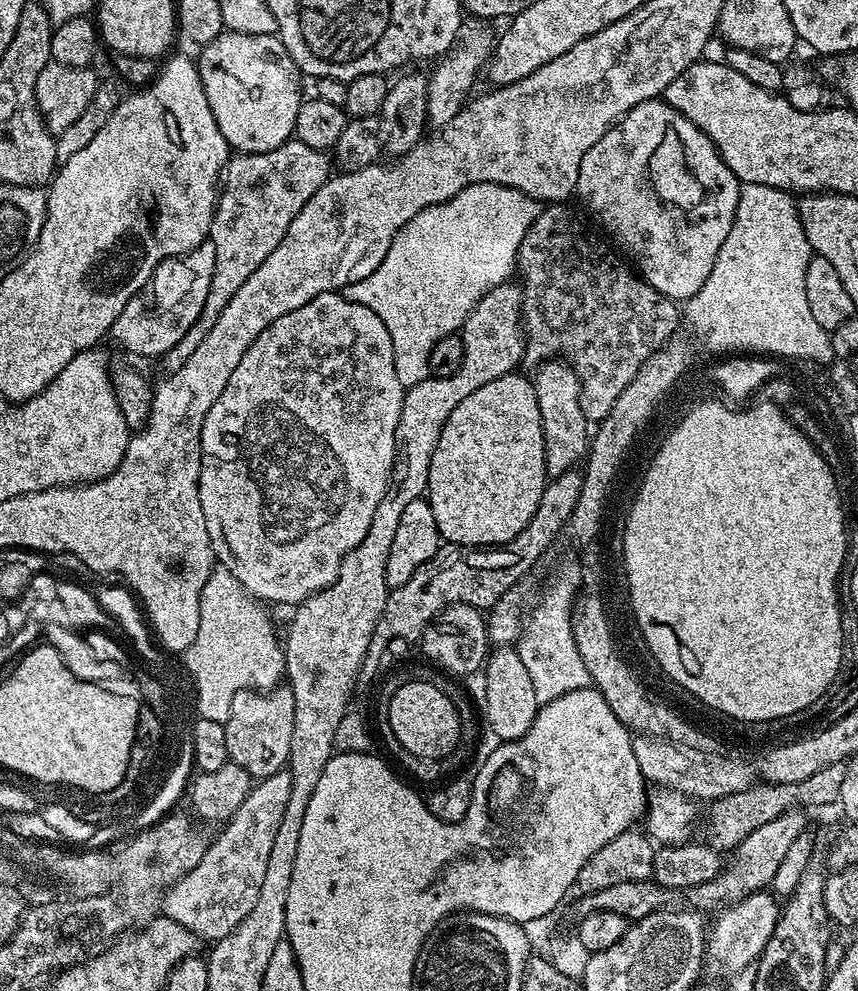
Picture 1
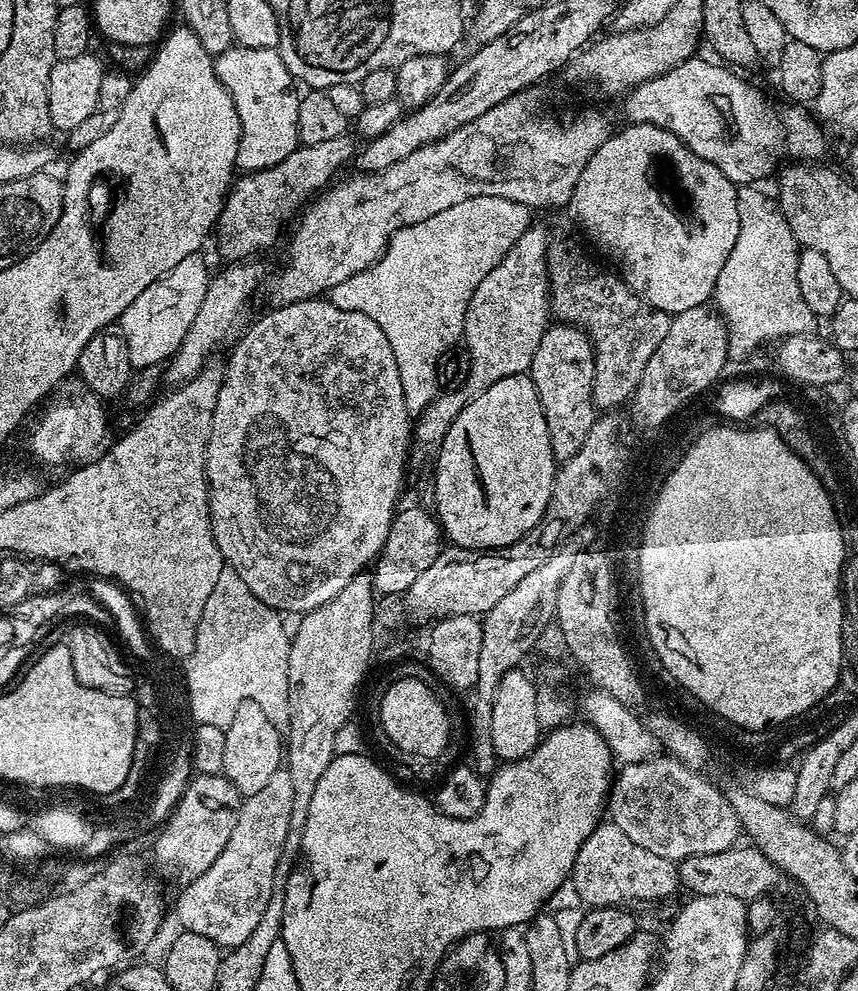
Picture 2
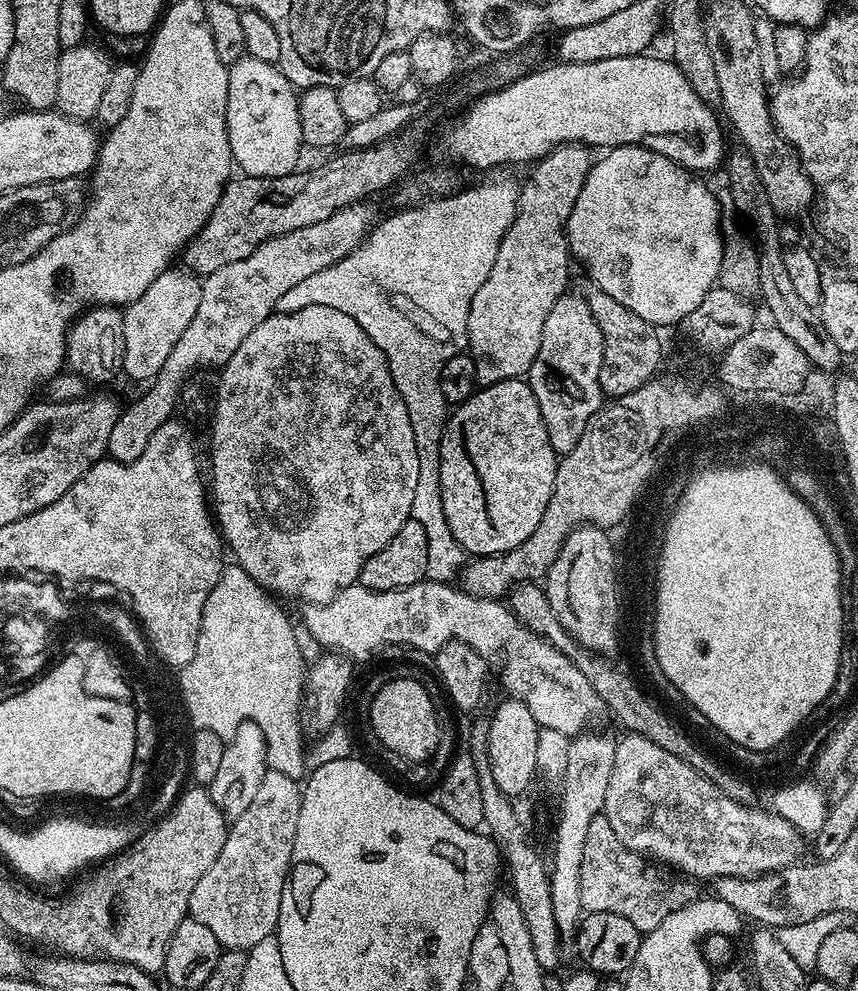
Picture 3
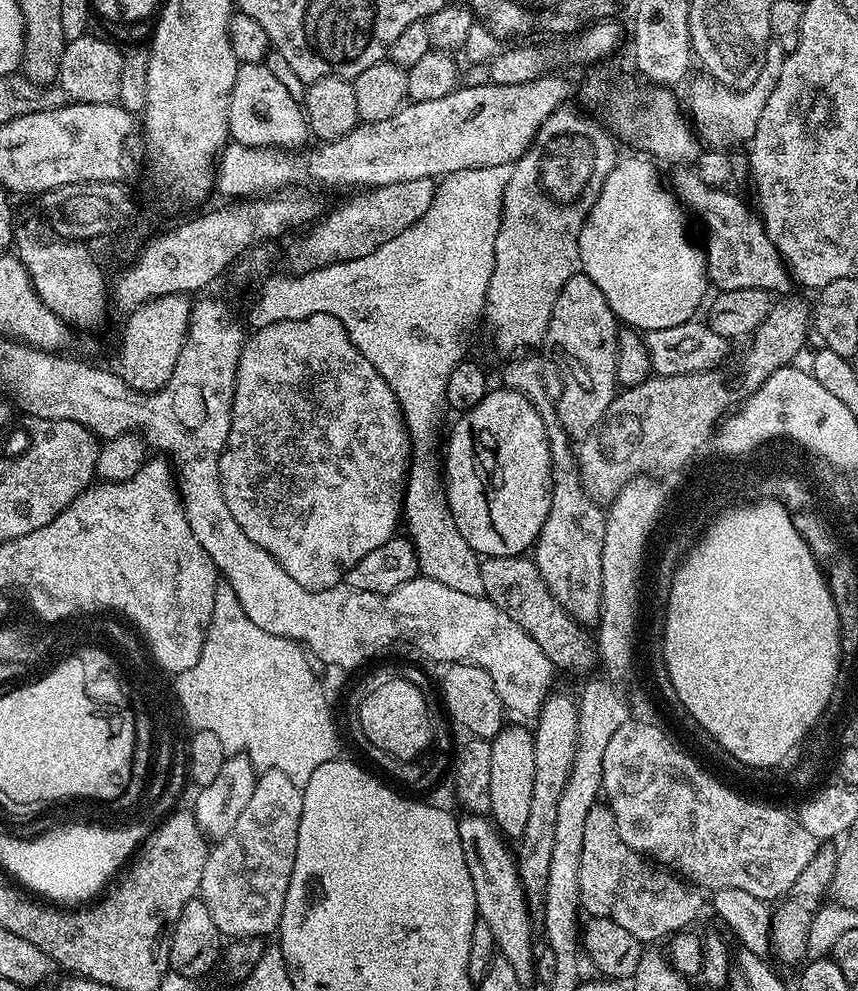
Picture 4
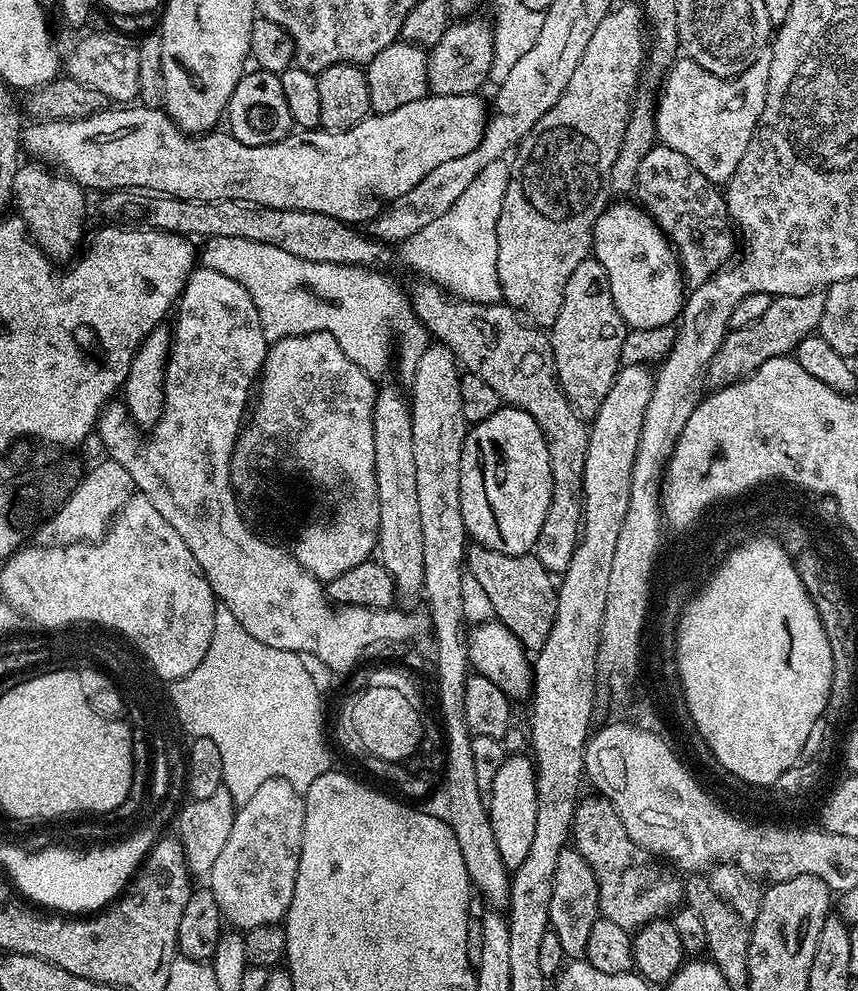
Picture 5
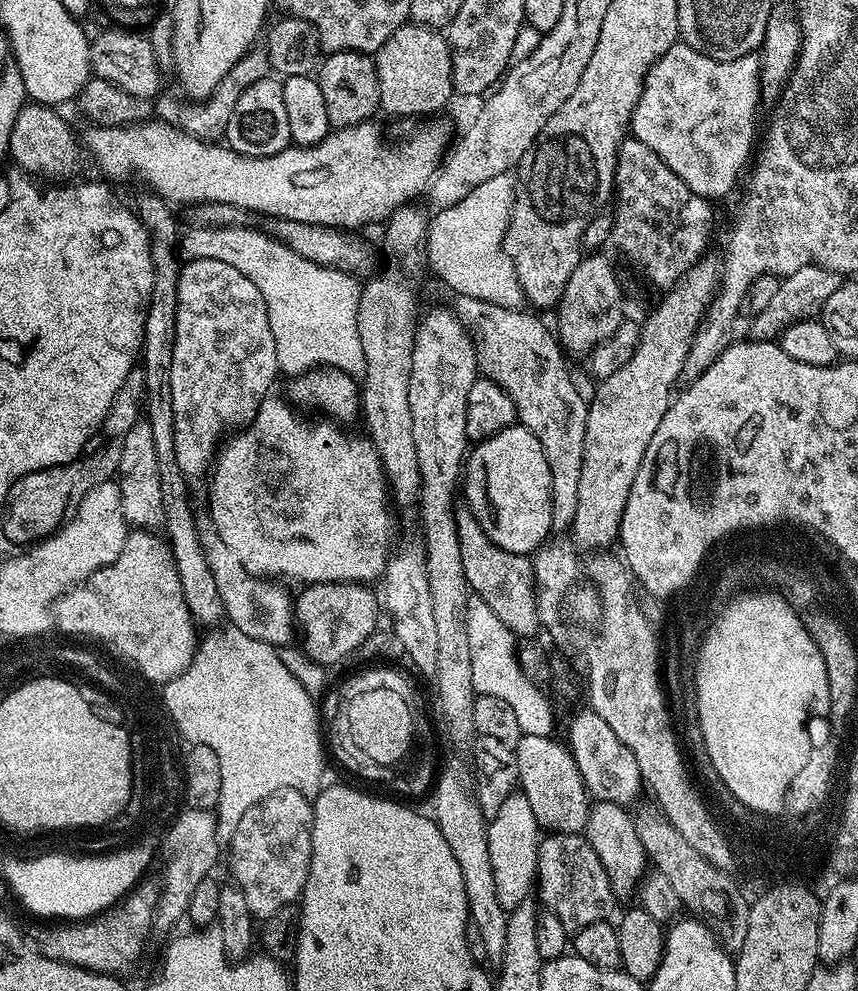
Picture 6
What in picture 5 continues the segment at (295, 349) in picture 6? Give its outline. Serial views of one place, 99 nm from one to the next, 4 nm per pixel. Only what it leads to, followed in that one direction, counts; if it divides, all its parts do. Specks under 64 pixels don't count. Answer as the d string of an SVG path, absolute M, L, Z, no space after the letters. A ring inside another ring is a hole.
M208 238L203 241L203 244L198 252L199 263L210 270L218 270L218 274L226 274L226 278L234 278L234 282L238 282L246 288L250 294L250 298L254 302L254 306L258 310L258 318L264 327L264 337L267 338L269 342L275 342L287 336L301 336L302 334L310 334L311 332L328 332L338 342L338 346L342 346L344 353L346 353L362 371L368 373L368 375L373 378L380 378L380 375L384 372L384 367L388 364L388 351L392 348L392 332L396 335L397 342L400 343L400 372L404 375L404 378L412 377L418 358L422 358L422 354L428 349L430 343L429 333L426 331L424 325L417 320L416 315L413 314L409 293L405 291L405 289L403 292L390 277L383 276L383 271L375 268L359 268L356 264L306 262L294 254L286 254L286 250L278 250L278 246L266 246L262 242L250 242L250 238Z

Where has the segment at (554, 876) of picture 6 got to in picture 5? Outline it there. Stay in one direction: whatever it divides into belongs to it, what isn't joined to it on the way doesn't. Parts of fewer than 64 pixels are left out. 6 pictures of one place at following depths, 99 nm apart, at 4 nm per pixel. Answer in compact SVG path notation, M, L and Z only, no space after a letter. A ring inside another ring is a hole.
M573 847L564 848L558 858L555 870L554 894L551 895L550 920L551 931L558 934L565 959L569 961L584 959L587 939L590 938L591 927L600 918L597 879L589 864Z

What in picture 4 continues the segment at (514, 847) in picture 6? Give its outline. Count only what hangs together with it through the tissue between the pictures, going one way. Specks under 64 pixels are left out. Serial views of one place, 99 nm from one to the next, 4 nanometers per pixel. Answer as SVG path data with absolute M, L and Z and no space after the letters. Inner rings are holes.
M505 726L493 738L490 750L490 813L501 833L508 838L519 838L526 830L526 818L530 818L530 798L534 794L534 735L524 728Z

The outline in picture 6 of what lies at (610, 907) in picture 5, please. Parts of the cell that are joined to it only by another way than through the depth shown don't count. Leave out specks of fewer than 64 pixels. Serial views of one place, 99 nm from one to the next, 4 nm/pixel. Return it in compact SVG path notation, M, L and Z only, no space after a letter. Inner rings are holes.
M596 800L591 805L582 831L582 835L601 859L616 898L628 896L631 892L633 895L639 889L640 881L644 879L646 869L650 864L648 856L643 850L642 842L635 833L633 813L631 811L628 813L628 811L629 809L625 805L615 804L609 800Z

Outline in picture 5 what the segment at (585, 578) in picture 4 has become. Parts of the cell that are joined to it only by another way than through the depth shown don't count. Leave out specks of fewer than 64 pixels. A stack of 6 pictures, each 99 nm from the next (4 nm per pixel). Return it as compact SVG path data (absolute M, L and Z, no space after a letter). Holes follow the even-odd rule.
M420 278L417 281L417 284L410 288L410 303L417 320L439 343L448 346L467 371L478 374L478 378L488 383L500 395L505 405L526 410L526 414L530 414L530 418L538 422L538 430L542 430L546 438L546 450L550 450L552 497L550 510L546 510L546 522L542 522L542 530L538 530L534 555L549 572L563 573L564 569L570 566L570 558L574 554L577 542L580 541L580 520L584 516L584 467L589 425L573 410L566 394L560 388L549 333L525 322L521 313L511 308L509 304L503 302L479 304L462 300L432 280Z

